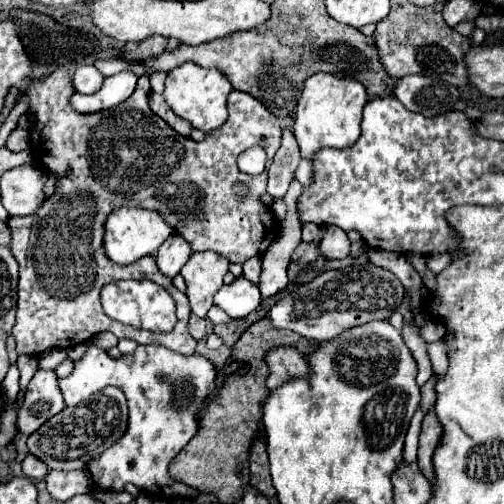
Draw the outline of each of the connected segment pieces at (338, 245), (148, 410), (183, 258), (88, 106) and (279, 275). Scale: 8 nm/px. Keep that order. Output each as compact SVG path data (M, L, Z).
M323 226L323 240L319 244L319 250L325 258L345 258L349 256L351 242L343 230L337 226Z
M85 342L87 352L75 360L71 376L59 380L61 394L67 406L77 406L79 400L103 390L105 386L117 386L129 404L127 432L107 452L97 458L95 488L99 490L123 490L125 484L135 484L139 490L149 492L155 498L193 498L199 492L175 482L169 476L169 462L183 450L183 446L197 432L197 412L203 408L207 394L215 390L215 368L199 354L181 356L163 346L145 344L137 346L133 354L111 358L95 342Z
M173 234L171 238L167 238L167 242L163 242L163 246L157 250L155 254L155 260L157 260L157 268L173 278L179 274L179 270L185 266L185 262L189 260L191 256L191 246L179 236L179 234Z
M129 70L113 74L113 76L105 78L101 90L91 94L91 96L83 96L83 94L75 92L71 98L71 106L81 114L113 108L133 94L135 84L137 84L137 76Z
M297 178L289 184L287 194L283 196L283 202L287 206L287 218L279 230L279 236L271 242L267 248L267 254L261 258L261 276L259 276L259 292L263 298L275 296L277 292L285 290L289 284L287 278L287 266L293 250L301 242L301 222L297 214L297 198L301 194L303 186Z

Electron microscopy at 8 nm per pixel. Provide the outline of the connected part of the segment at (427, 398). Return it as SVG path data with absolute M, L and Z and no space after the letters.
M433 378L421 388L421 410L423 414L427 414L429 410L433 410L435 404L435 392L433 392Z

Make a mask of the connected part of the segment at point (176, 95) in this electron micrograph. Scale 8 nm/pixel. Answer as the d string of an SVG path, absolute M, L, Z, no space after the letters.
M185 62L167 74L163 98L177 116L191 122L193 128L199 128L209 134L227 120L227 96L231 90L233 88L229 80L219 70L207 70L195 66L193 62Z

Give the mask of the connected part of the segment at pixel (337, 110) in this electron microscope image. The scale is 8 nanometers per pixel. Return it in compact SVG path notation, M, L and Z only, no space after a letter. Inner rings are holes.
M319 72L305 80L305 88L297 102L293 132L301 148L301 156L311 160L319 148L347 148L361 134L361 112L367 102L367 92L361 82L335 78Z

